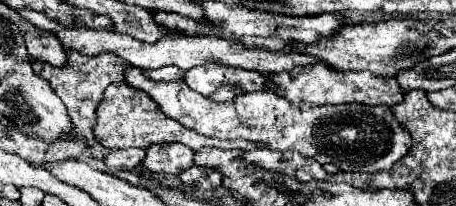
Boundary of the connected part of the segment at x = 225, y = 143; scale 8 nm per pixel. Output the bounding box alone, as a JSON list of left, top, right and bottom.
[94,82,266,150]

